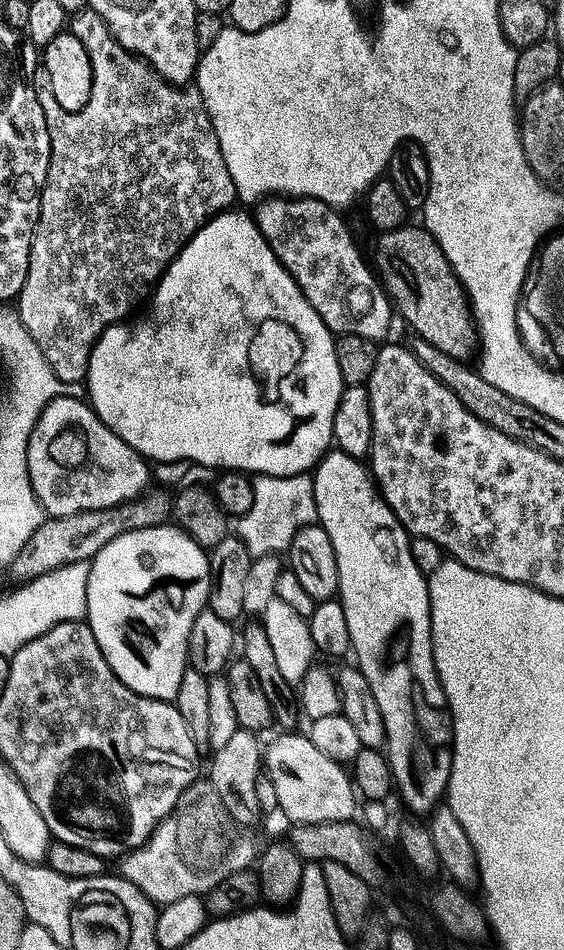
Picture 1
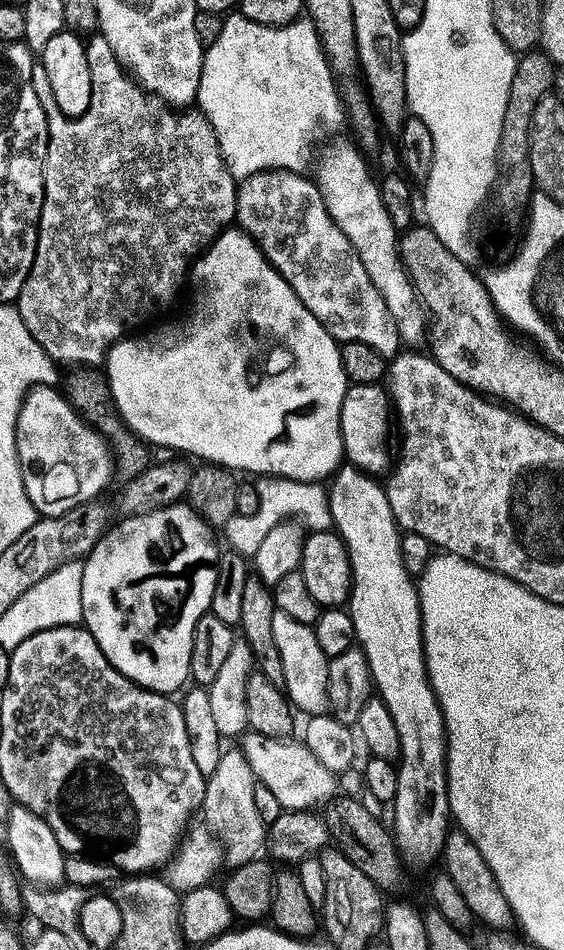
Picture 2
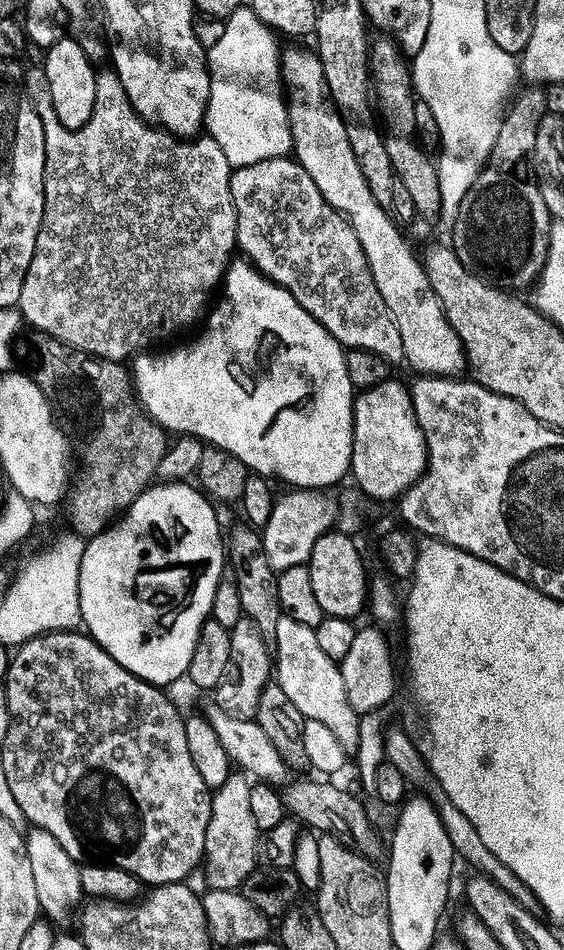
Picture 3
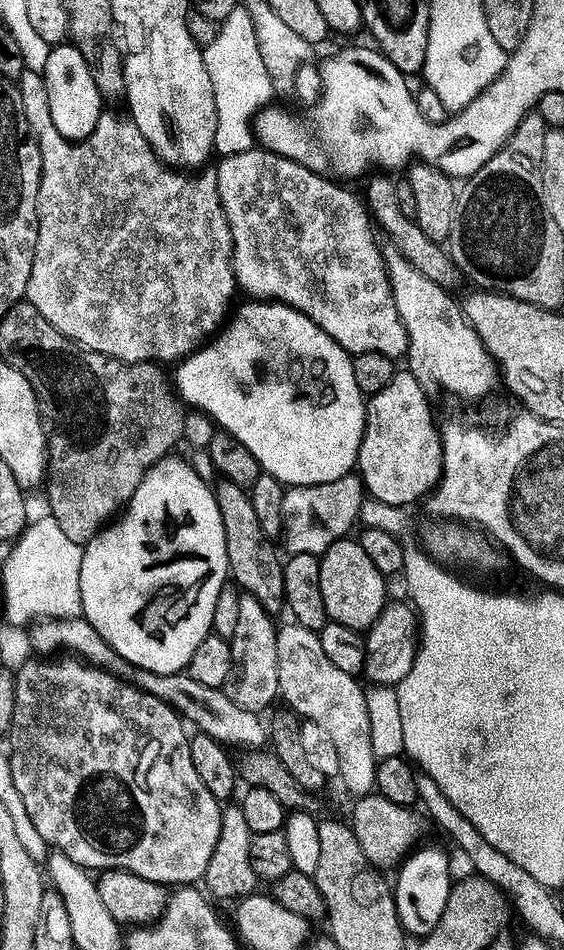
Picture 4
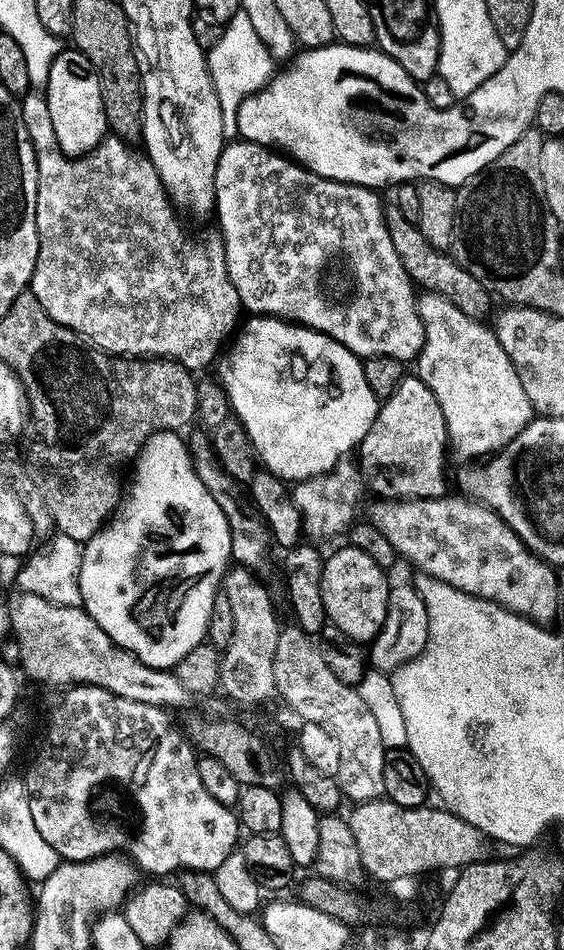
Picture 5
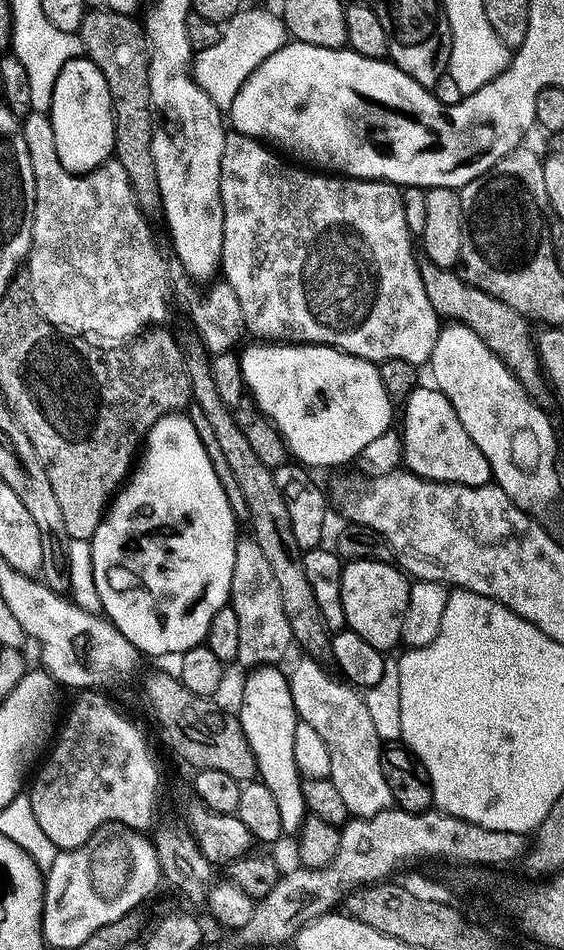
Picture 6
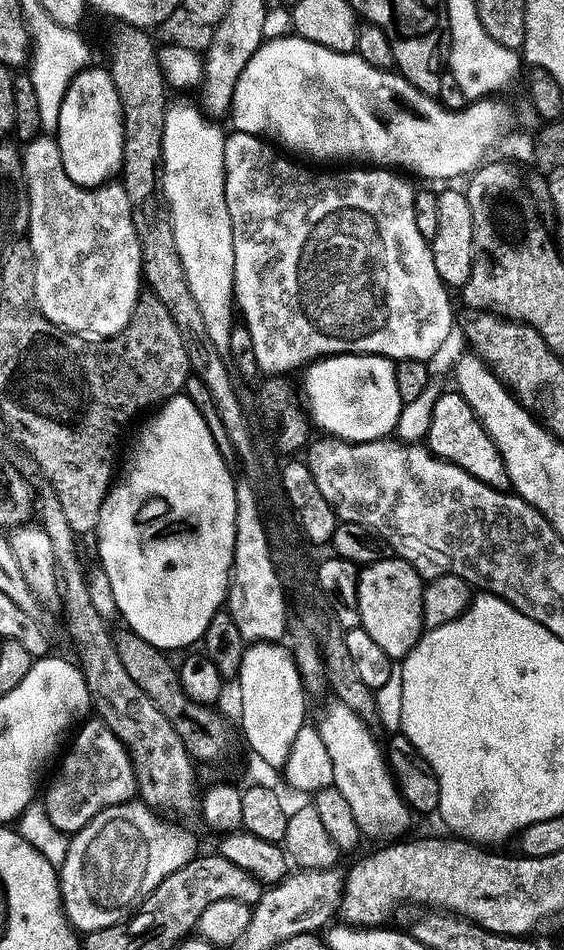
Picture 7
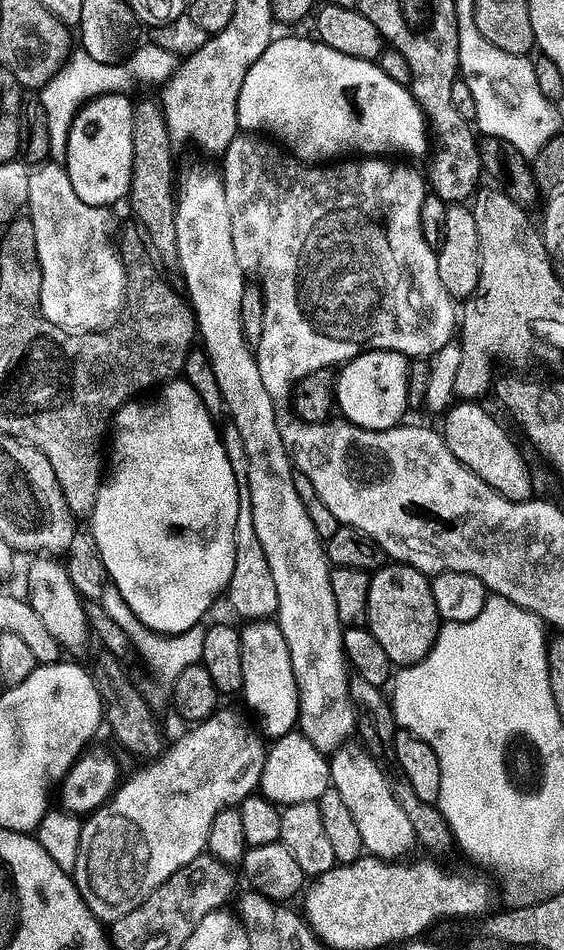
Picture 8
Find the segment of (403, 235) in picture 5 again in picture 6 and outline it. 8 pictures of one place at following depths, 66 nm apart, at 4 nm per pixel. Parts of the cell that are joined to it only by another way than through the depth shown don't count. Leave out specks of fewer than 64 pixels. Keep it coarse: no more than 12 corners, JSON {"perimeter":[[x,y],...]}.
{"perimeter":[[425,263],[441,317],[474,330],[529,393],[546,388],[527,316]]}

